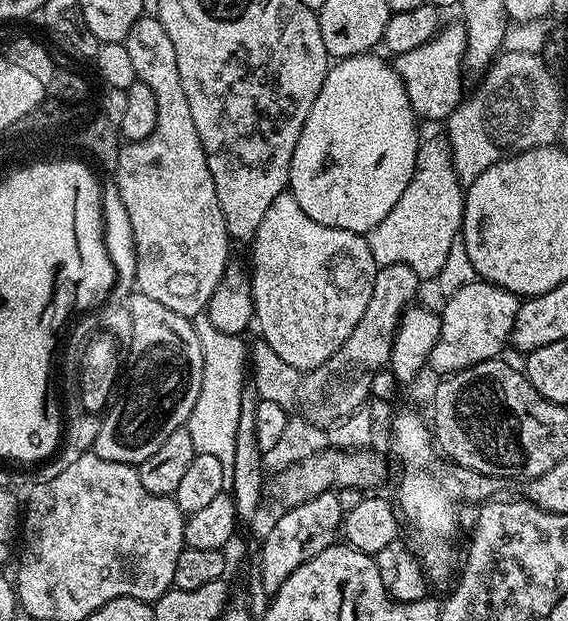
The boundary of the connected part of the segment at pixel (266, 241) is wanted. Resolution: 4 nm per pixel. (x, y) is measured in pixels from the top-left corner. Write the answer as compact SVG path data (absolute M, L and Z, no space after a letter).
M286 191L278 195L275 203L271 203L271 207L267 207L267 215L263 215L263 223L259 223L259 231L255 231L251 248L253 248L253 269L251 265L253 316L255 329L261 332L260 340L269 344L271 350L275 351L276 355L279 355L284 362L300 371L308 371L327 363L327 359L331 359L331 355L335 355L335 351L339 351L339 347L343 347L343 343L347 343L351 331L355 331L355 323L359 323L359 319L363 319L363 311L367 311L367 302L370 301L371 291L375 287L375 275L379 266L372 258L366 238L360 233L343 231L335 227L323 227L323 223L315 223L315 219L311 219L311 215L307 215L307 211L303 211L303 207L299 207L299 203L292 193Z

